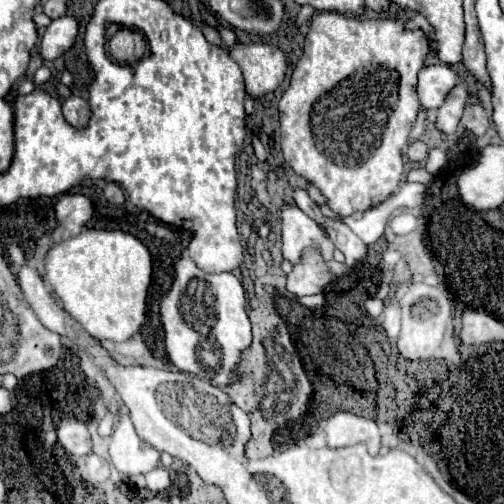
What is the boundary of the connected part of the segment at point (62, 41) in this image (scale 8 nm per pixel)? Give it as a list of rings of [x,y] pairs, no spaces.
[[[63,16],[63,18],[53,20],[47,26],[45,34],[41,36],[41,50],[39,50],[41,58],[43,60],[59,58],[73,46],[75,36],[77,36],[77,20],[75,18]]]

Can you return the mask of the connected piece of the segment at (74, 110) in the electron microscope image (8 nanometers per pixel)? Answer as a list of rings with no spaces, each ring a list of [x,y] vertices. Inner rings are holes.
[[[69,96],[63,100],[63,116],[71,126],[83,128],[91,118],[91,108],[81,96]]]

